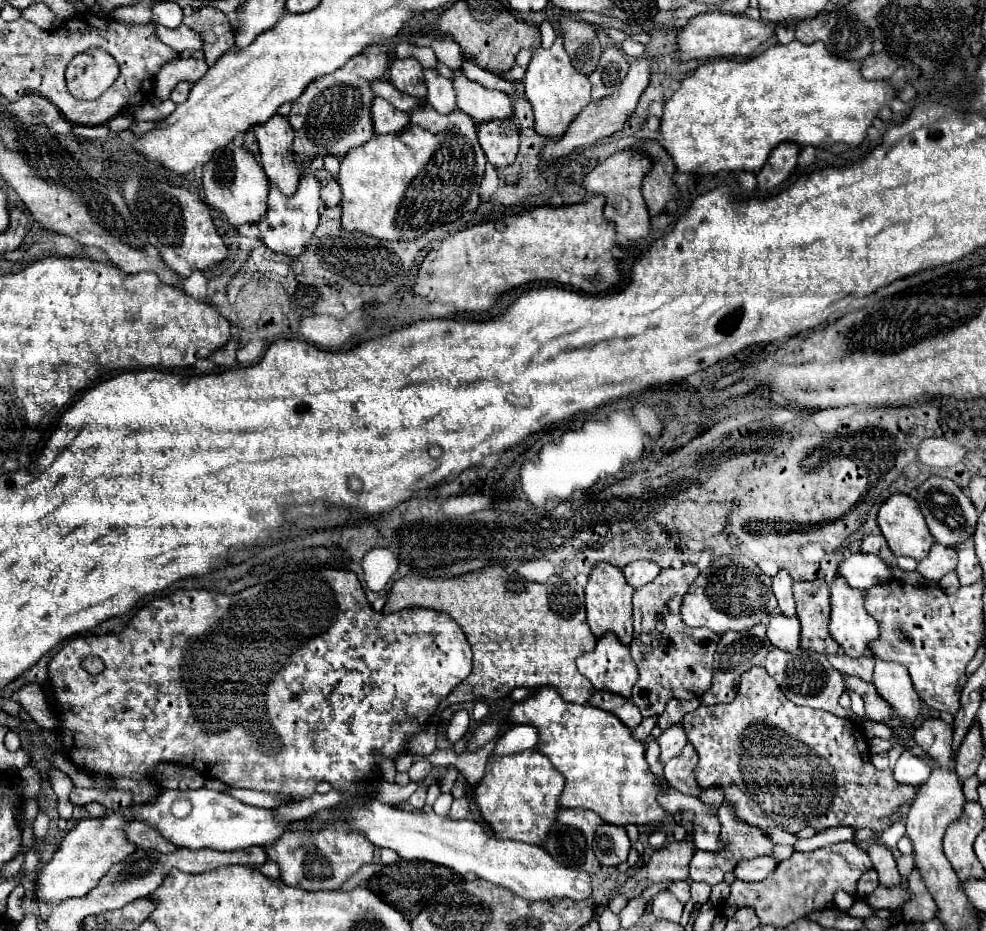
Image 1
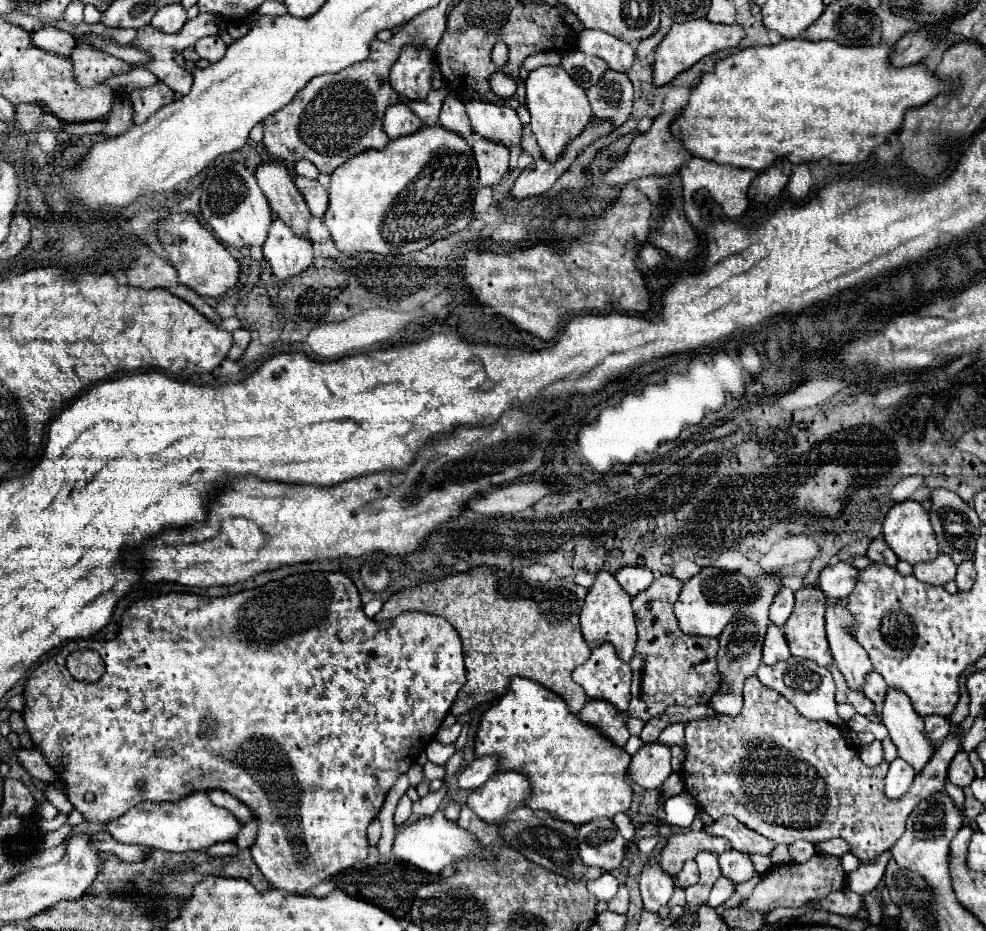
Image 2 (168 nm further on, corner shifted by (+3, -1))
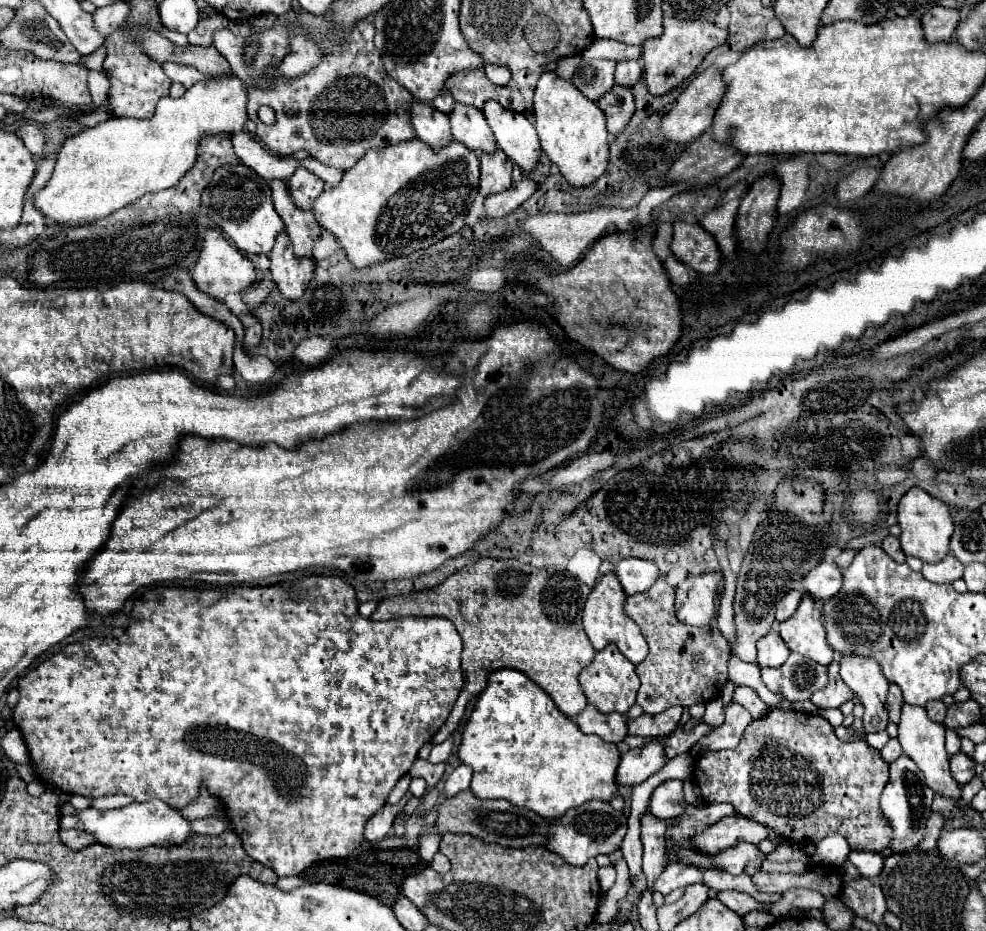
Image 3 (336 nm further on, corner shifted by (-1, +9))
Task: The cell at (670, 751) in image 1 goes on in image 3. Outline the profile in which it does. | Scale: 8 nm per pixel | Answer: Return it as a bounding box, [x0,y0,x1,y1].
[616,740,668,786]

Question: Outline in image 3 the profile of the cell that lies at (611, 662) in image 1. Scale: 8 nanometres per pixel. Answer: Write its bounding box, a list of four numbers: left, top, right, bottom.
[580,644,640,714]

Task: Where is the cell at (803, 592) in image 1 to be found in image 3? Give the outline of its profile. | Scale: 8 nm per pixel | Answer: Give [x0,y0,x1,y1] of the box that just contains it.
[778,594,834,664]

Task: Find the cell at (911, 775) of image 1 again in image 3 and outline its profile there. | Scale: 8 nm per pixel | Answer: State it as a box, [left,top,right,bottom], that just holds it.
[880,754,934,852]

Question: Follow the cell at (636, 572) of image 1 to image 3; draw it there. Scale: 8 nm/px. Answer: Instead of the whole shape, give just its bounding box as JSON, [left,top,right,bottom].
[616,558,660,596]

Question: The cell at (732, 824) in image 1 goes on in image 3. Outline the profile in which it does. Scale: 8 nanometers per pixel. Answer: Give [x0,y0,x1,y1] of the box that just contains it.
[654,862,702,896]

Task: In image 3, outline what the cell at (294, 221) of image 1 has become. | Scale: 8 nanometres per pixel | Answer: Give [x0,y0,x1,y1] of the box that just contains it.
[270,234,314,300]

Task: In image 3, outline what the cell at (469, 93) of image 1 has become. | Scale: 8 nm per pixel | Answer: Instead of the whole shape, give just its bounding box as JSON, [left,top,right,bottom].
[482,100,540,172]

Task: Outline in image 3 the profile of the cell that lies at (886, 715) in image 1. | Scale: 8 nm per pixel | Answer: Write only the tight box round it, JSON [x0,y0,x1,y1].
[810,662,854,708]

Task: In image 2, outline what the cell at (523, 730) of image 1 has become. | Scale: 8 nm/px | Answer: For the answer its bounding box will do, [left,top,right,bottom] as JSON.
[458,756,498,790]

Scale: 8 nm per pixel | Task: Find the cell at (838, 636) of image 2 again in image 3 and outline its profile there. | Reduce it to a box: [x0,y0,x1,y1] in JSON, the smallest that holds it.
[840,654,888,732]

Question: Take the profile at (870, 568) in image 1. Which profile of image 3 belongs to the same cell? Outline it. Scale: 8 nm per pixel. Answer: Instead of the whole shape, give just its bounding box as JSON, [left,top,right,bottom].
[804,562,842,600]

